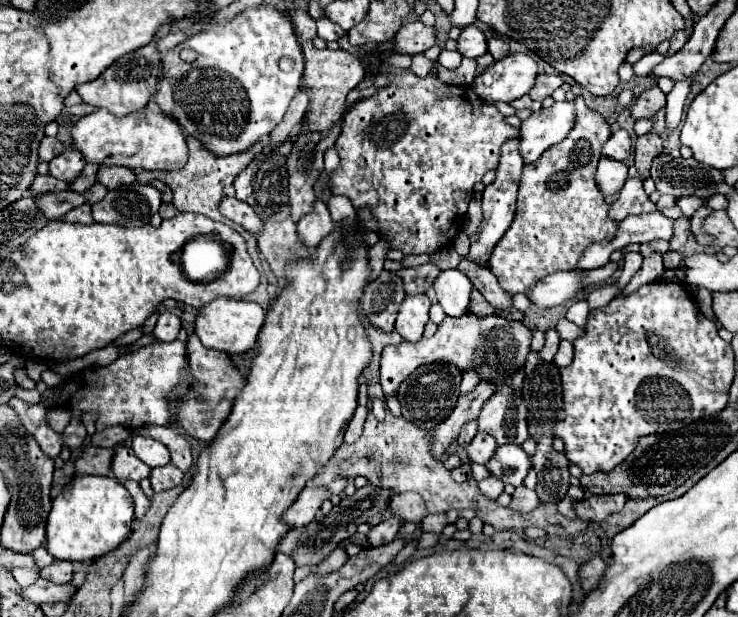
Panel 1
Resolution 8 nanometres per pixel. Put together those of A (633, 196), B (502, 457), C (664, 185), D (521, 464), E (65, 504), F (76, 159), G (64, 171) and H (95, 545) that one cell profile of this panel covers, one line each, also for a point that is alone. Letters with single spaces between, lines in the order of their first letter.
A
B D
C
E H
F G

